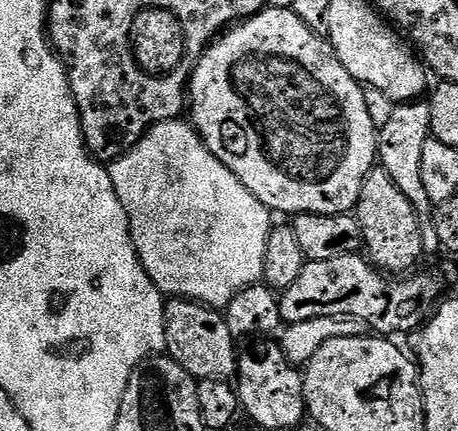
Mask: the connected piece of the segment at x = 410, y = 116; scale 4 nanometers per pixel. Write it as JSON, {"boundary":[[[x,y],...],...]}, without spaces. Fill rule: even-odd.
{"boundary":[[[409,101],[398,104],[391,115],[391,119],[380,130],[379,161],[382,170],[387,172],[391,180],[405,194],[406,199],[413,205],[418,214],[422,229],[423,252],[426,256],[439,253],[442,250],[440,237],[434,225],[433,204],[429,193],[425,190],[424,177],[421,175],[421,165],[424,161],[424,147],[430,139],[432,121],[431,106],[425,101]]]}

